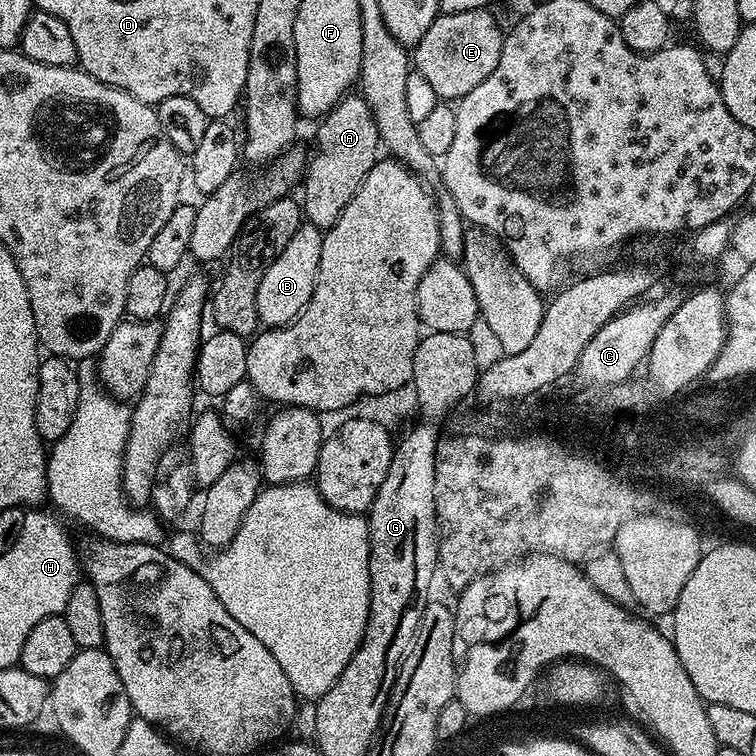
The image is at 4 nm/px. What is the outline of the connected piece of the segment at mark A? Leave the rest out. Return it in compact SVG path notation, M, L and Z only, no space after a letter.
M359 94L341 98L317 124L320 125L316 128L316 144L320 149L313 160L311 157L307 161L302 177L302 216L307 223L327 230L338 222L350 198L358 194L358 186L362 186L366 174L376 165L382 145L370 106Z

